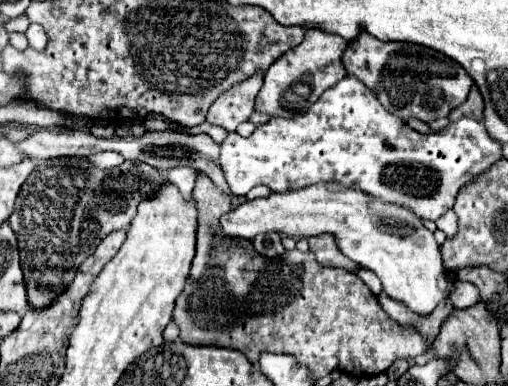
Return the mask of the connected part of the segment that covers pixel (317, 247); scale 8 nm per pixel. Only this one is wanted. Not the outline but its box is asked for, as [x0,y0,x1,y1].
[309,234,359,272]

